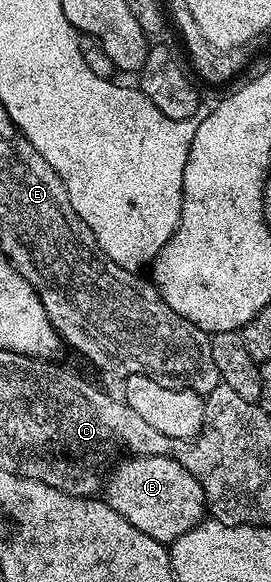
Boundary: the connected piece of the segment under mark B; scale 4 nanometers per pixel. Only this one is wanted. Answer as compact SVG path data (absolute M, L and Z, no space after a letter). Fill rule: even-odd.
M144 455L126 456L126 461L107 477L103 489L104 500L127 523L139 527L143 535L162 543L171 543L179 535L187 535L206 516L207 506L203 487L177 461L176 457L147 457Z

